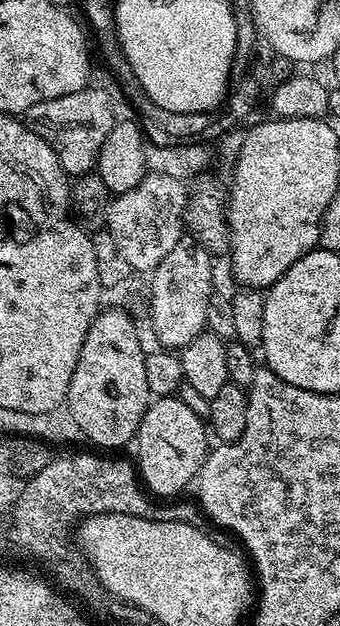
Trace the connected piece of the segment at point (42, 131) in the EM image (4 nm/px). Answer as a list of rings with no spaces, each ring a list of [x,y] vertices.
[[[55,97],[51,101],[43,101],[43,105],[31,105],[31,109],[23,116],[24,122],[36,135],[43,137],[51,149],[55,149],[55,157],[59,157],[59,165],[63,165],[66,175],[76,177],[90,174],[96,168],[99,149],[103,149],[103,141],[107,141],[107,133],[111,133],[113,125],[91,127],[93,125],[93,99],[68,99]]]

